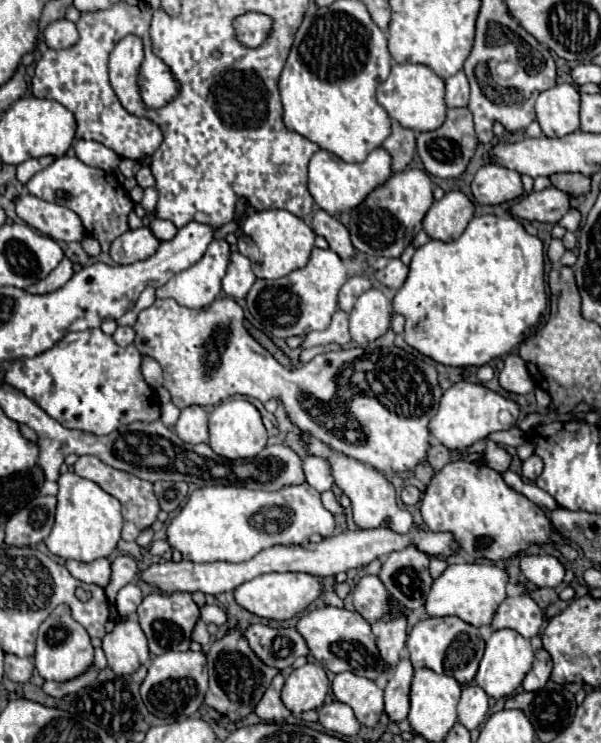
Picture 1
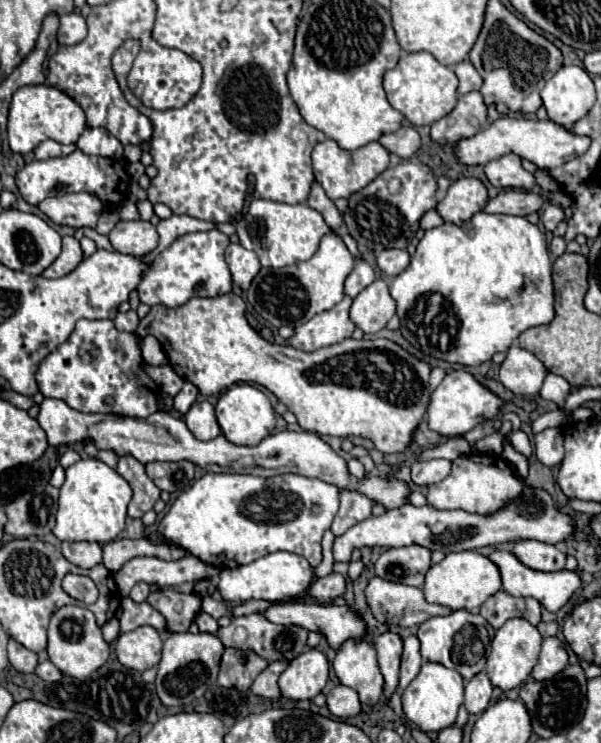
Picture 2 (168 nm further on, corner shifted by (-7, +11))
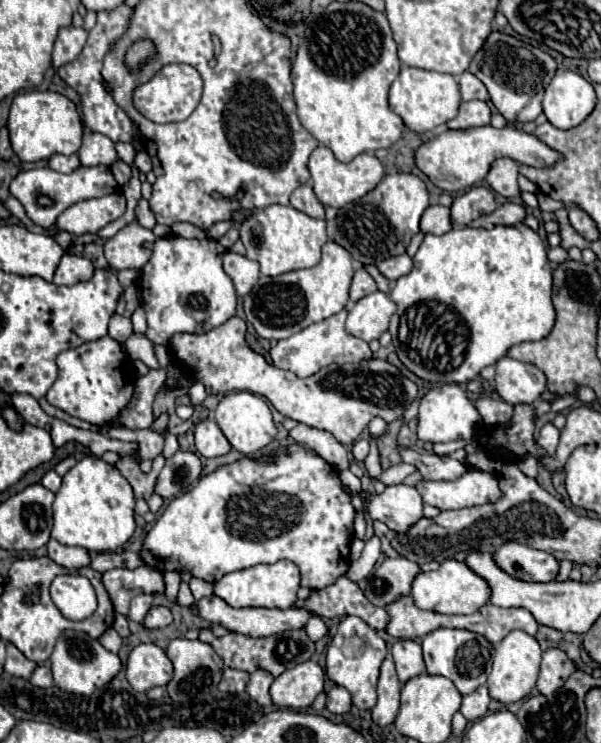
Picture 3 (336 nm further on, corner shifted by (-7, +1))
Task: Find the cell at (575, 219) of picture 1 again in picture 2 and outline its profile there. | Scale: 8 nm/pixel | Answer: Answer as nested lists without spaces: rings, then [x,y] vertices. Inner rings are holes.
[[[549,204],[549,206],[545,208],[545,212],[543,212],[543,218],[541,218],[541,222],[543,222],[543,226],[547,228],[547,231],[553,232],[553,230],[555,230],[555,226],[557,226],[557,224],[559,224],[563,218],[565,218],[565,214],[563,214],[563,208]]]

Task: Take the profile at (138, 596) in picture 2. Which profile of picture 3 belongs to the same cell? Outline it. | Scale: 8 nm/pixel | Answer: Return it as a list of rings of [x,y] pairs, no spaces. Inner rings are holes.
[[[137,594],[133,598],[133,602],[131,602],[131,610],[129,610],[127,618],[133,620],[133,622],[143,622],[143,618],[145,618],[147,610],[151,608],[151,604],[153,604],[153,596],[149,596],[149,594]]]

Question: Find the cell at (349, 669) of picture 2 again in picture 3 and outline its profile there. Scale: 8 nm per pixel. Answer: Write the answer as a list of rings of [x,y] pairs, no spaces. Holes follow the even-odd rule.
[[[345,616],[327,648],[327,676],[347,688],[359,710],[371,710],[377,704],[377,678],[385,654],[385,640],[367,622],[357,616]]]

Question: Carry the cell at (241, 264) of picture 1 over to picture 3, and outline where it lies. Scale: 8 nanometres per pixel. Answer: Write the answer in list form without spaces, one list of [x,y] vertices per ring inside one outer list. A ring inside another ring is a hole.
[[[227,252],[223,258],[223,270],[231,276],[235,290],[239,296],[249,294],[249,290],[257,284],[259,280],[259,266],[257,262],[237,254],[237,252]]]

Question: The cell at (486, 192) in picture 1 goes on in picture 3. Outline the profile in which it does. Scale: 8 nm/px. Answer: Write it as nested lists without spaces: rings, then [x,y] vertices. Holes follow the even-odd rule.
[[[499,158],[493,162],[485,180],[501,196],[517,198],[517,196],[521,196],[517,178],[519,178],[519,164],[511,158]]]

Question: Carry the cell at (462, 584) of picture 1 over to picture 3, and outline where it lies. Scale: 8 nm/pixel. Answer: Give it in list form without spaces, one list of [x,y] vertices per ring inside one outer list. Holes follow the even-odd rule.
[[[445,560],[439,566],[439,570],[417,574],[417,578],[413,580],[411,596],[415,604],[423,610],[433,610],[439,614],[473,614],[475,610],[489,602],[491,590],[489,584],[479,574],[473,574],[473,570],[469,570],[465,562]]]

